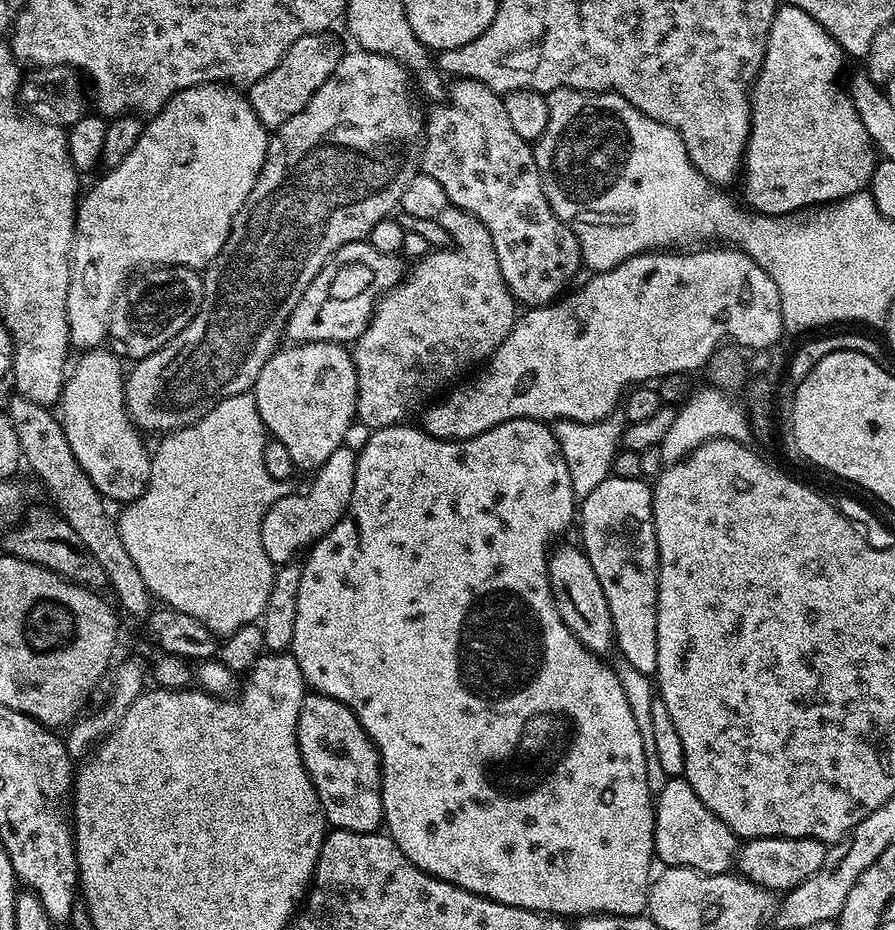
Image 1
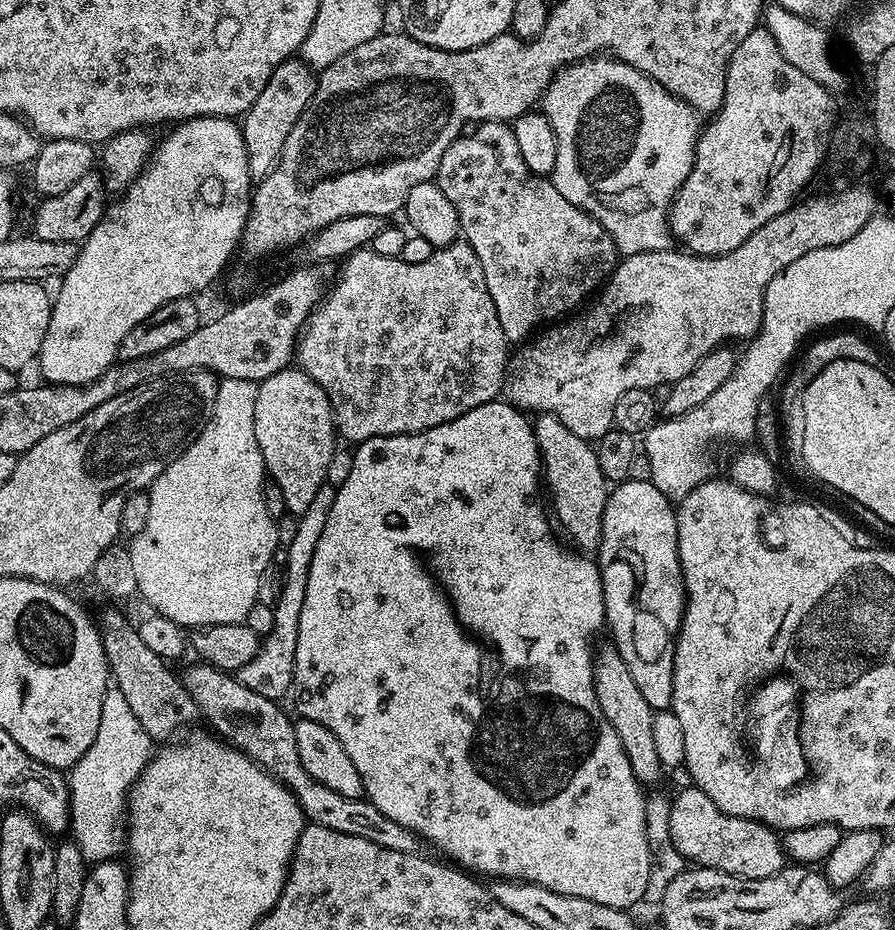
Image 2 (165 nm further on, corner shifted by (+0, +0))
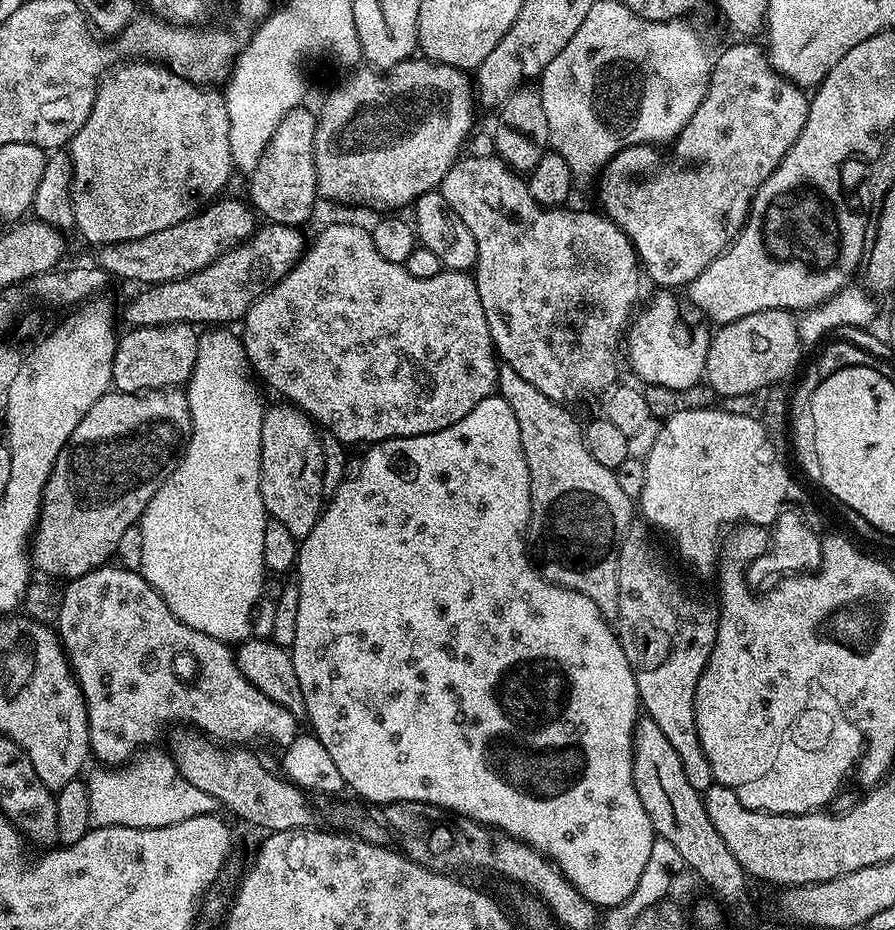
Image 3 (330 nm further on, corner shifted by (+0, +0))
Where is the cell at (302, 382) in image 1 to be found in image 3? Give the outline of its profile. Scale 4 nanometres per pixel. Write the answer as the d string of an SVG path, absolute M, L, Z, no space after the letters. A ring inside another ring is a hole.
M287 403L269 407L264 413L260 443L262 502L269 517L282 522L298 542L308 537L320 517L326 500L322 490L323 473L324 446L317 425L299 408Z

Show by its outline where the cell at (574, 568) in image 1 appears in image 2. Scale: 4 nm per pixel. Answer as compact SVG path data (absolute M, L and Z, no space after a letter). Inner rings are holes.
M605 643L604 649L594 656L594 694L598 698L598 706L602 706L602 714L606 714L606 722L614 726L614 734L622 742L622 750L626 750L626 758L630 758L630 768L634 770L634 778L642 786L656 784L664 772L664 764L660 761L660 744L656 741L657 713L642 698L634 677L630 675L630 666L622 662L622 654L616 645Z

